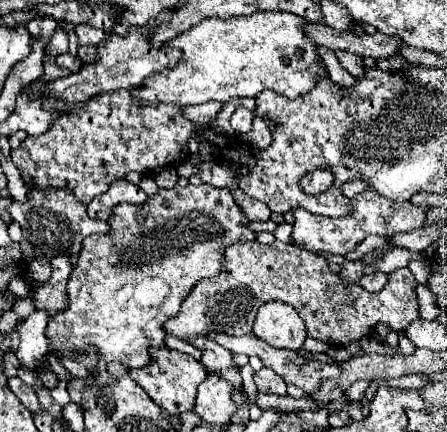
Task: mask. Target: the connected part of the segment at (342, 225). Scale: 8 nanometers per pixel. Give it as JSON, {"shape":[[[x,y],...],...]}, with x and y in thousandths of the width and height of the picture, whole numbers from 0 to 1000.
{"shape":[[[821,440],[812,449],[799,449],[790,458],[790,477],[785,477],[785,500],[776,505],[736,505],[736,500],[714,500],[714,495],[696,495],[678,481],[660,481],[655,486],[660,500],[660,519],[655,519],[655,542],[651,556],[691,579],[691,583],[736,583],[736,588],[781,588],[785,579],[794,579],[826,542],[843,542],[843,546],[879,546],[888,537],[915,537],[924,528],[946,523],[951,514],[951,481],[946,477],[924,477],[919,468],[884,468],[870,463],[861,454],[852,454],[839,440]]]}

